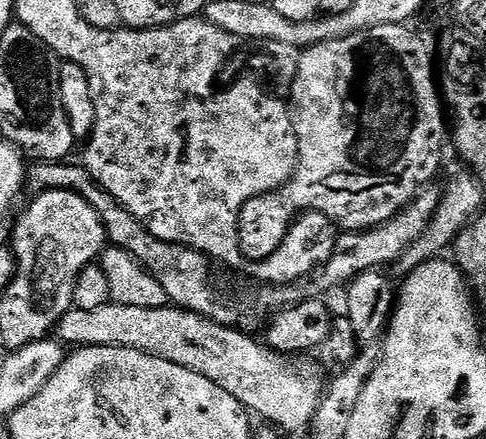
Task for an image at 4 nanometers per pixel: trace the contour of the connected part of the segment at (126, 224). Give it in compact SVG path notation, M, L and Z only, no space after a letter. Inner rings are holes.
M33 163L28 169L27 187L36 194L48 190L80 193L82 198L86 198L86 202L90 202L90 206L94 206L98 218L102 218L107 243L111 247L126 250L126 254L134 257L162 285L162 290L166 290L169 305L185 308L187 312L205 316L219 324L235 326L241 332L249 334L259 333L259 328L261 331L270 317L281 308L289 308L292 304L319 297L324 294L320 292L328 292L331 288L343 289L355 276L360 276L363 272L384 270L387 269L387 264L395 265L401 254L410 246L414 246L414 242L418 242L422 234L426 234L442 195L439 187L429 186L386 223L376 228L366 228L362 232L341 231L336 238L334 254L311 278L305 278L295 284L252 286L256 288L248 288L235 296L234 293L216 285L216 280L212 277L213 261L203 252L174 242L166 242L150 234L150 230L146 230L146 226L142 226L142 222L138 222L138 218L134 218L134 214L130 214L130 210L126 210L126 206L122 206L122 202L118 202L114 194L110 194L93 180L87 168L79 163L72 163Z

